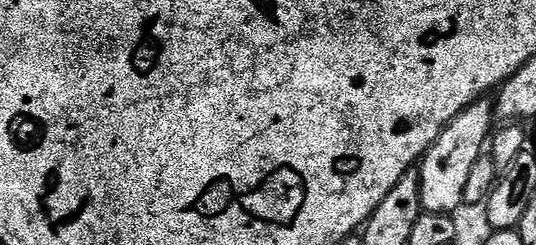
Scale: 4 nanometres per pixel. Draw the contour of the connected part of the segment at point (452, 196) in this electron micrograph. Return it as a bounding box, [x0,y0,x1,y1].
[420,98,495,214]

